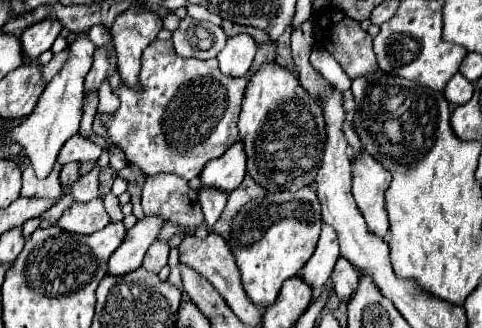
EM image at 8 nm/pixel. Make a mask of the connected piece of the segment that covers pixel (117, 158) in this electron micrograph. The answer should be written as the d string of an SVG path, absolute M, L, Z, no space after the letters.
M111 145L108 149L109 163L118 172L128 165L125 154L118 147Z

